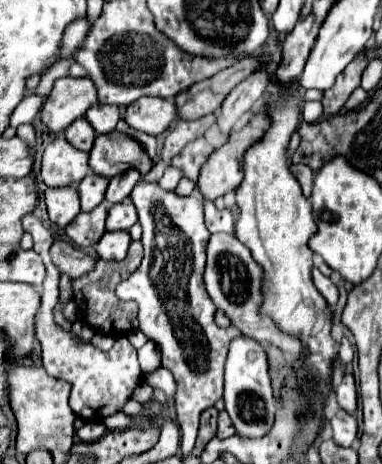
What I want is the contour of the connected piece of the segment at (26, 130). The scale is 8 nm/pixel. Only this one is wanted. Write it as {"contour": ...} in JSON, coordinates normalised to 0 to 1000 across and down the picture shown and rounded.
{"contour":[[[55,269],[45,274],[45,295],[55,295],[55,304],[71,308],[71,321],[86,330],[92,325],[92,282],[86,282],[86,269]]]}

